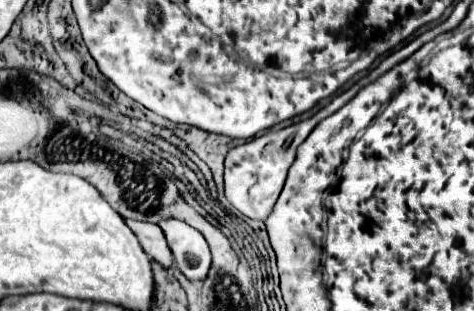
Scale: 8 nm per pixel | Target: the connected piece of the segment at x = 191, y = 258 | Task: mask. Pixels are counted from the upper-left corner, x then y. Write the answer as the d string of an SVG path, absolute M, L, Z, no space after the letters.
M163 219L159 227L167 237L179 271L189 281L205 281L211 267L211 253L203 235L179 219Z

